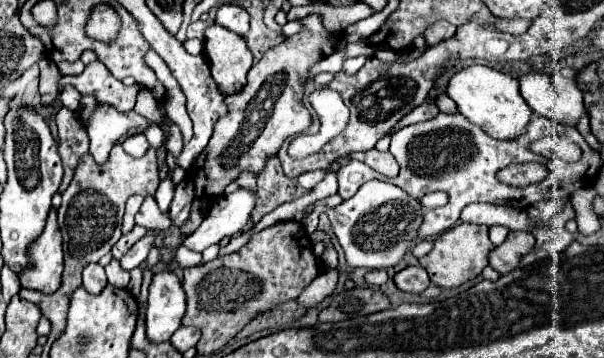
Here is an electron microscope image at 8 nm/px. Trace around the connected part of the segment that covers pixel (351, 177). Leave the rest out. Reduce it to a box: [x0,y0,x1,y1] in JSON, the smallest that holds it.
[337,161,383,199]

